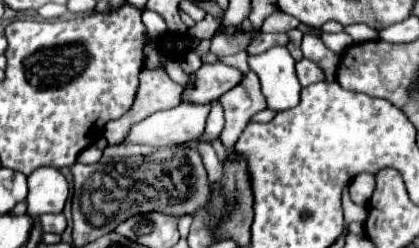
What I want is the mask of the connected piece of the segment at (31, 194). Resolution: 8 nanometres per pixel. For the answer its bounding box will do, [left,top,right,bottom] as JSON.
[28,166,68,218]

